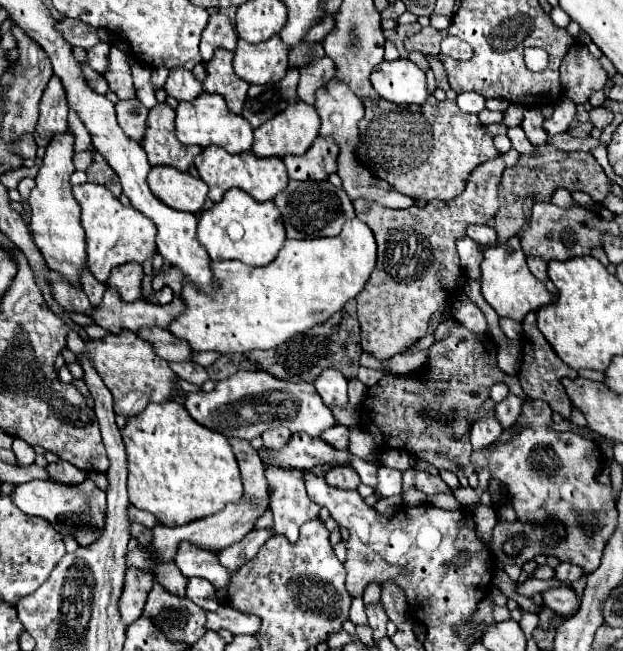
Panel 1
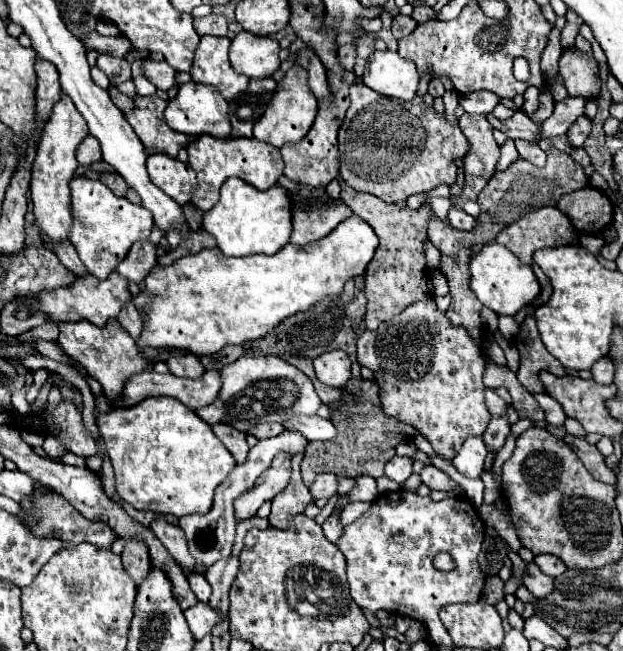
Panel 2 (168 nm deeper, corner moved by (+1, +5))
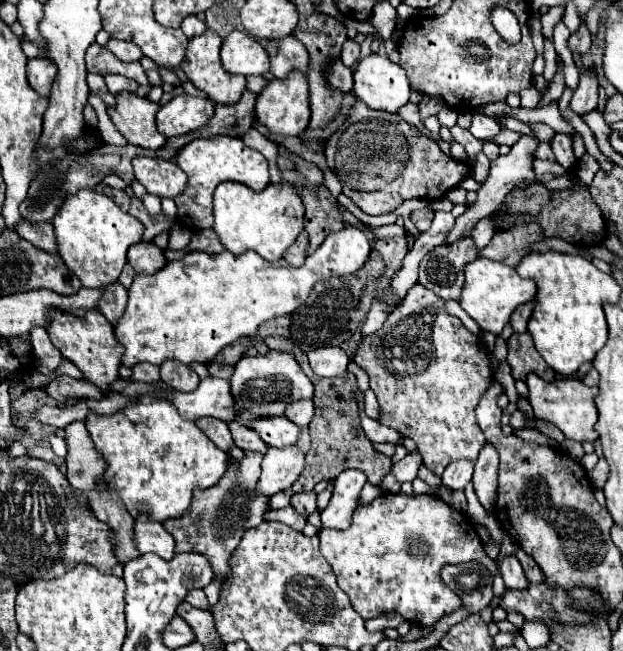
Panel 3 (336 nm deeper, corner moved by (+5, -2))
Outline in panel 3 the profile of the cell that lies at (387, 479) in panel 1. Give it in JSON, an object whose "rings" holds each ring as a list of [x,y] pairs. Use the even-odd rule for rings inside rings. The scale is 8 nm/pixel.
{"rings":[[[408,453],[402,461],[398,461],[398,463],[392,465],[392,471],[390,473],[396,477],[398,483],[414,481],[420,465],[422,465],[422,457],[418,453]]]}

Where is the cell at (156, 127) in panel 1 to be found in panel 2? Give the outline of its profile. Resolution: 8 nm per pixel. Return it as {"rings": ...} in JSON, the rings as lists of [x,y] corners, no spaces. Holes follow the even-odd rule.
{"rings":[[[134,96],[134,108],[124,114],[128,124],[134,128],[136,136],[144,146],[154,146],[158,152],[176,158],[178,150],[190,142],[190,136],[174,132],[164,122],[166,100],[154,96]]]}

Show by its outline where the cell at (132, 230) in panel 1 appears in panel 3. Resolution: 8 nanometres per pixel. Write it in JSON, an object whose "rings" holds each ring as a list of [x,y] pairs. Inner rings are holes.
{"rings":[[[80,189],[78,193],[68,195],[54,215],[52,225],[60,257],[84,287],[106,287],[116,283],[126,265],[128,247],[142,241],[144,235],[144,225],[136,217],[124,213],[110,197],[92,189]]]}

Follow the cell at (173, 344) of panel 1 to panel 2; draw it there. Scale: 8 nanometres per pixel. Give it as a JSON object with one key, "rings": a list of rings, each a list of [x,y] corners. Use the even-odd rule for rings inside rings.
{"rings":[[[128,302],[128,306],[124,306],[124,310],[120,310],[120,314],[116,316],[116,320],[124,326],[124,330],[138,340],[140,332],[142,332],[142,320],[140,320],[140,312],[136,310],[136,306],[132,302]]]}

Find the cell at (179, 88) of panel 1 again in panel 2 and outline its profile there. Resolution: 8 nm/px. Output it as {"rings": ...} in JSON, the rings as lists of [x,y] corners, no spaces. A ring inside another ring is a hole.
{"rings":[[[142,60],[142,74],[158,88],[158,90],[170,90],[174,82],[174,70],[168,62],[154,62],[154,60]]]}

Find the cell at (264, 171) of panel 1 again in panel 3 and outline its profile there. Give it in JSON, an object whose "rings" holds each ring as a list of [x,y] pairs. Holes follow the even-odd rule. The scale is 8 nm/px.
{"rings":[[[212,137],[212,139],[194,139],[178,151],[178,165],[188,175],[188,185],[182,197],[176,197],[178,221],[192,229],[212,227],[212,195],[222,181],[238,181],[254,191],[262,191],[270,185],[268,161],[262,153],[250,149],[242,139],[236,137]]]}

